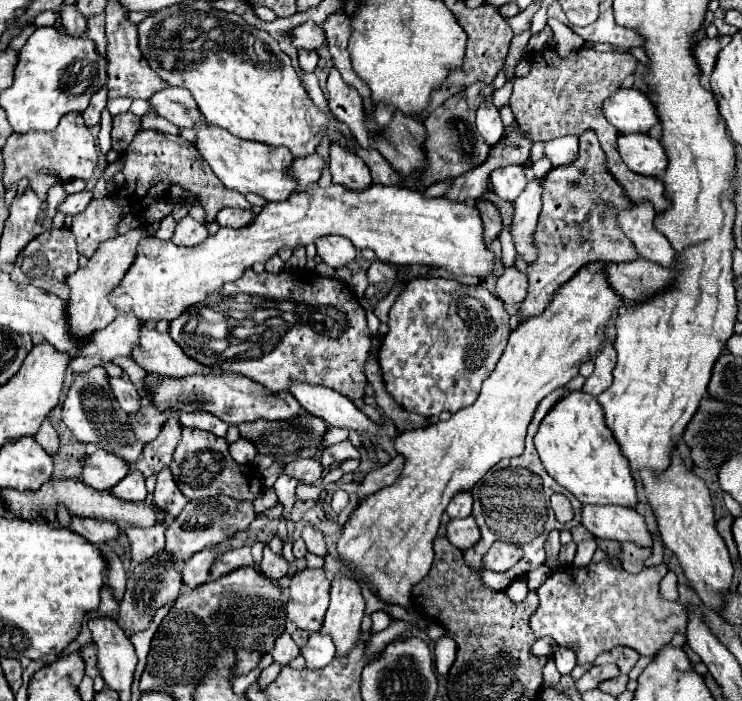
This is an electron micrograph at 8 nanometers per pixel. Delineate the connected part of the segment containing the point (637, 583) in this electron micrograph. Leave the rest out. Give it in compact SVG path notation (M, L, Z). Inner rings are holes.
M605 560L599 564L589 564L585 568L563 566L557 572L551 572L549 578L539 586L539 608L531 616L531 628L537 638L551 636L557 640L559 646L571 644L577 648L577 664L593 662L599 654L615 648L615 646L629 646L637 650L641 656L653 656L661 646L671 642L675 632L685 634L687 614L679 602L667 602L659 596L659 582L667 574L667 566L645 566L637 574L617 572Z

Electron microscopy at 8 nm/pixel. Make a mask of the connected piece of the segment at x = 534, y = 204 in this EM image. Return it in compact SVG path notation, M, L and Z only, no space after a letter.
M541 178L527 184L521 196L515 200L515 214L513 214L513 242L517 254L523 256L525 262L535 260L533 248L533 230L537 228L537 216L541 212Z

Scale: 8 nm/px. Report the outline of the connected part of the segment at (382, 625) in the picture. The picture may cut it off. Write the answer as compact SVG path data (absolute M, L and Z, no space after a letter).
M373 612L371 614L371 620L373 620L373 628L371 628L371 632L379 632L379 630L385 630L393 620L391 620L391 616L389 614L385 614L385 612Z

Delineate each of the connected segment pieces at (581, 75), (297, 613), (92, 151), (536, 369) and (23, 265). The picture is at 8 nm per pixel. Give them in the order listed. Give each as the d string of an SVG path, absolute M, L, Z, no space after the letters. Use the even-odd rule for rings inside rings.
M553 46L541 50L531 56L533 68L529 76L515 78L513 94L509 106L515 114L517 124L523 132L529 134L533 142L549 142L559 136L575 134L593 128L599 134L599 142L607 154L609 172L613 172L615 180L625 188L633 202L651 202L657 212L665 212L669 208L669 198L665 196L663 180L655 176L643 176L629 170L629 166L621 160L617 152L617 128L613 128L603 116L603 100L609 98L617 88L621 88L623 80L631 76L637 68L637 58L629 52L597 52L593 48L581 48L573 52L569 58L561 58Z
M321 568L297 570L289 584L285 616L297 628L317 632L329 606L329 580Z
M69 112L61 118L57 130L53 132L27 132L25 136L11 134L7 144L3 146L3 160L5 160L3 172L5 188L17 184L21 178L27 178L31 188L39 194L39 198L47 206L47 192L51 186L65 184L75 178L81 180L93 178L99 152L95 138L91 136L89 128L83 122L83 116L79 112Z
M589 262L581 266L573 280L561 284L549 306L533 316L523 320L509 336L509 344L499 358L495 372L483 382L479 398L473 406L467 406L455 412L447 422L435 422L427 428L403 432L395 438L395 450L405 456L405 468L393 486L387 486L371 496L367 496L359 506L349 514L347 522L341 528L337 540L339 558L351 568L365 574L365 578L375 586L377 598L387 604L399 604L407 608L411 604L413 586L425 578L433 562L433 538L441 524L441 516L457 492L471 490L487 470L491 470L503 458L513 458L523 452L523 440L533 418L537 404L557 388L563 388L571 378L579 374L581 364L589 362L599 348L605 344L607 328L611 318L625 308L625 302L609 284L607 266L611 262Z
M53 228L51 232L45 232L43 236L37 236L33 238L25 250L21 252L21 256L17 258L17 264L13 266L11 270L11 280L13 282L19 282L19 284L33 284L37 288L43 288L45 292L51 292L55 296L61 296L63 300L69 298L69 284L67 284L67 278L77 272L79 264L79 252L77 252L77 242L75 242L75 236L73 232L67 228ZM65 234L69 234L67 238L63 238Z

